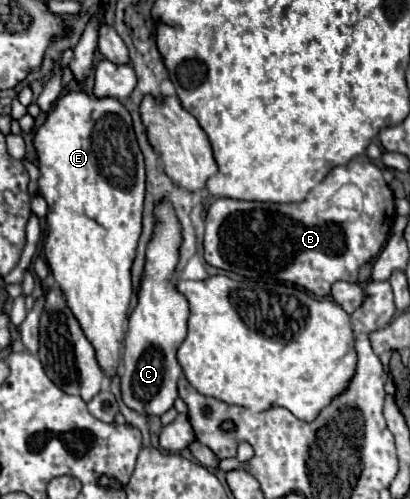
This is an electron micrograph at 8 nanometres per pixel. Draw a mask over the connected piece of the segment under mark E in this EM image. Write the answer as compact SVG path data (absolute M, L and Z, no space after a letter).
M68 91L54 103L46 121L34 131L32 145L36 149L40 169L38 187L48 203L48 235L44 245L46 261L84 335L94 345L98 365L108 375L114 375L120 365L120 345L132 299L130 267L142 233L146 187L144 157L136 143L132 117L116 97L98 99L90 97L86 91Z

